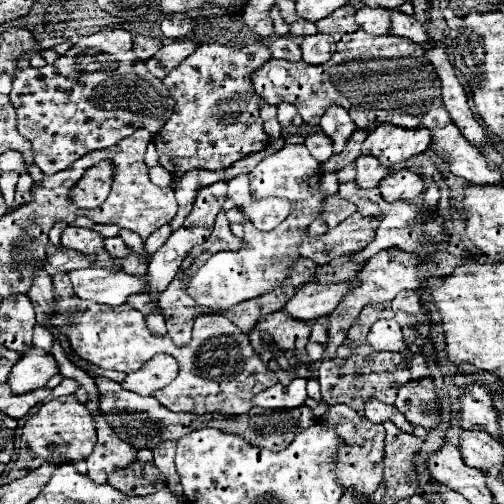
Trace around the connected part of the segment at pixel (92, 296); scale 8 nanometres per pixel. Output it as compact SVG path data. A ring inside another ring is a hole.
M76 269L70 273L74 293L80 299L106 305L122 305L128 295L146 291L146 281L108 269Z

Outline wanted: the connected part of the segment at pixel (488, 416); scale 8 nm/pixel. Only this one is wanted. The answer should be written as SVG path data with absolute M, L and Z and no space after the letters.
M466 385L464 393L458 397L462 429L486 429L492 437L500 437L496 423L496 409L492 405L490 393L482 385Z

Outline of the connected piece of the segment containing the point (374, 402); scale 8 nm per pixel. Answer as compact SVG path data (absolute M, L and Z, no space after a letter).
M370 397L364 401L364 417L368 417L370 421L374 423L384 423L384 421L396 421L396 425L402 429L402 431L408 431L412 433L412 427L410 423L406 421L406 417L394 407L394 405L386 405L382 401L378 401L376 397Z

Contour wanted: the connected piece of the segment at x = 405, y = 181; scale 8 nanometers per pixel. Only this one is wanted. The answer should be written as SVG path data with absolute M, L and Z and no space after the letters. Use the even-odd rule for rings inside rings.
M398 169L396 173L390 173L380 181L380 193L384 201L396 203L396 201L412 201L424 191L424 181L420 175L408 171L408 169Z

